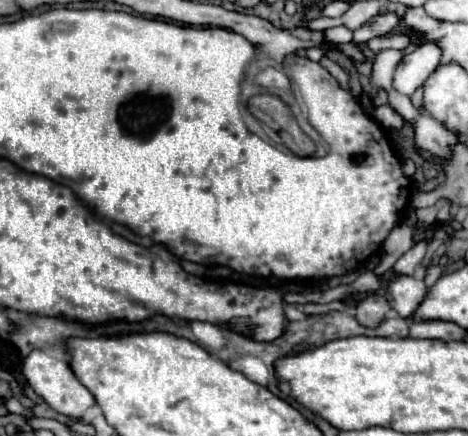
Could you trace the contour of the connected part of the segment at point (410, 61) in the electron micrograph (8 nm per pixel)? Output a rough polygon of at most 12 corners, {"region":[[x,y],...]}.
{"region":[[435,44],[407,54],[393,76],[395,90],[411,96],[441,58]]}

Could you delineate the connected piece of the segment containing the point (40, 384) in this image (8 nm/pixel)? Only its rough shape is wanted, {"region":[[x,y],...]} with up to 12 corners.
{"region":[[43,350],[23,360],[23,376],[57,412],[83,418],[93,394],[71,366]]}

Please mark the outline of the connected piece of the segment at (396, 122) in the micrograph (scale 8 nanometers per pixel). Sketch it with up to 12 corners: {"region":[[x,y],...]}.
{"region":[[389,106],[375,108],[385,128],[401,128],[403,118]]}

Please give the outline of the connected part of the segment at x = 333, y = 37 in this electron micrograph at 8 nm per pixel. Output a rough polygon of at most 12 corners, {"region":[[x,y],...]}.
{"region":[[345,26],[329,28],[325,38],[341,44],[352,40],[353,32]]}

